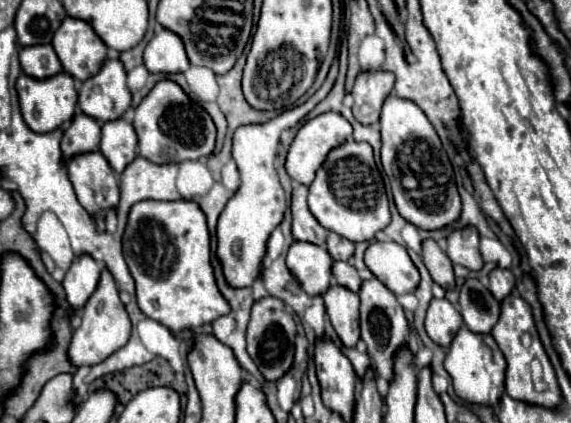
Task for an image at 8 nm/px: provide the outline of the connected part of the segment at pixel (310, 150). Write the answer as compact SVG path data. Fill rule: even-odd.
M323 113L311 121L307 121L299 133L295 135L291 147L289 147L289 153L287 153L287 163L285 163L285 169L289 173L289 177L301 185L311 185L311 181L315 179L315 173L317 169L321 167L321 163L327 159L327 153L339 145L343 145L349 137L351 137L351 125L349 121L339 115L339 113Z

